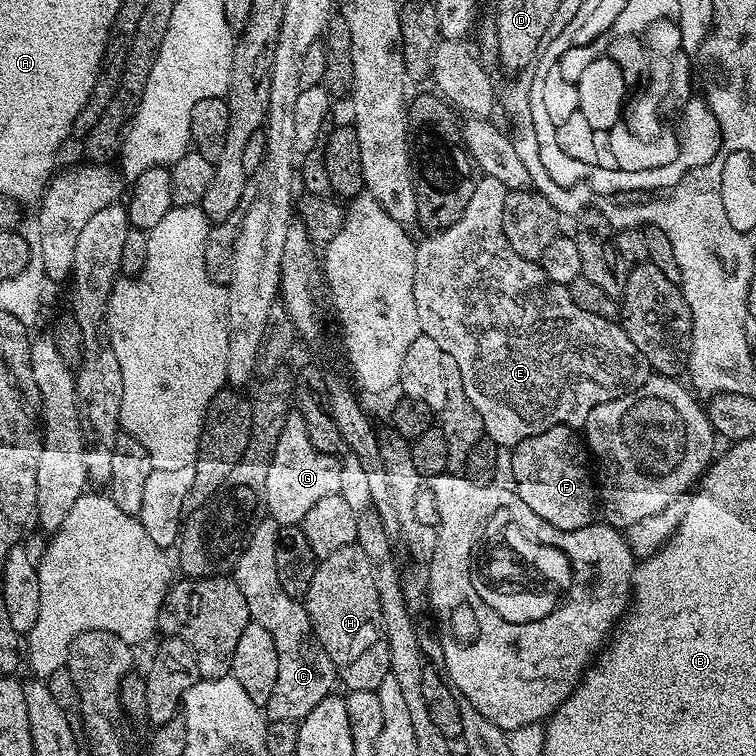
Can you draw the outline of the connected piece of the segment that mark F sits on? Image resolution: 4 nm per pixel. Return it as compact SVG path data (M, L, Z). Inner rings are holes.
M566 425L550 426L550 430L542 430L542 434L534 434L522 442L518 442L512 448L512 465L514 474L512 484L514 491L542 518L542 522L550 522L558 530L578 530L593 523L598 512L598 488L594 483L594 472L590 467L590 453L582 439L581 433Z

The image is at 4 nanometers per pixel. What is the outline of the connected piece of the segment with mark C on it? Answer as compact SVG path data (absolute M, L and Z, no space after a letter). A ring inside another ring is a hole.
M271 518L258 522L258 526L252 531L252 537L248 539L238 558L234 579L238 590L242 590L242 598L246 598L246 606L252 615L251 623L266 626L266 630L270 630L270 638L274 638L274 647L278 649L278 682L274 682L274 694L270 694L270 702L266 705L267 719L299 722L306 718L306 714L310 714L310 710L314 710L314 706L318 706L318 702L322 702L322 698L333 695L335 688L332 687L337 687L338 677L334 662L330 662L330 654L326 654L326 650L314 634L314 626L303 603L297 597L286 594L286 590L282 590L282 582L278 582L276 547L280 529L281 525Z

